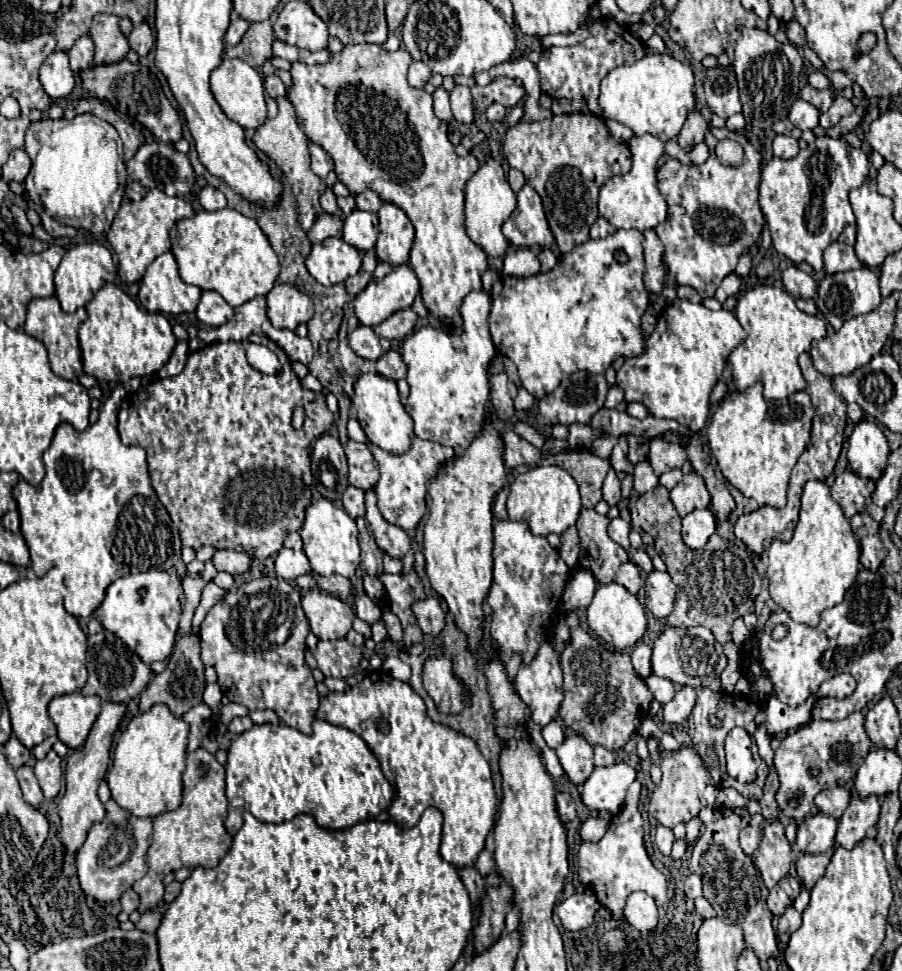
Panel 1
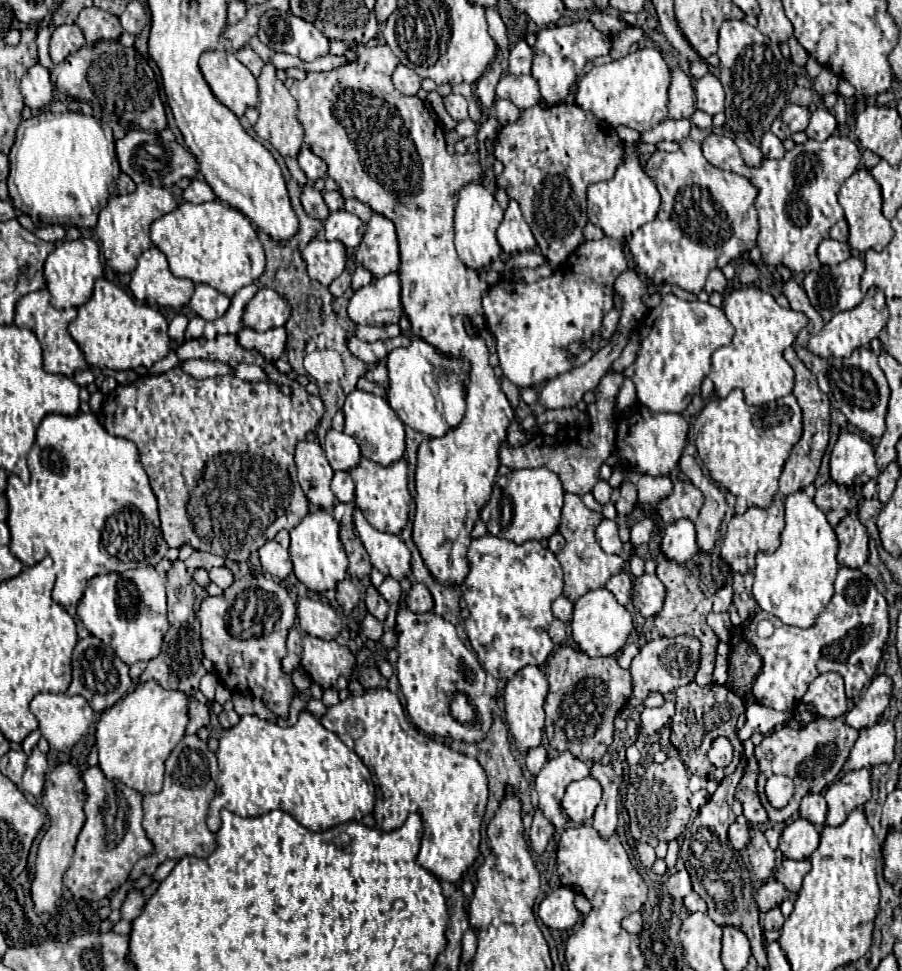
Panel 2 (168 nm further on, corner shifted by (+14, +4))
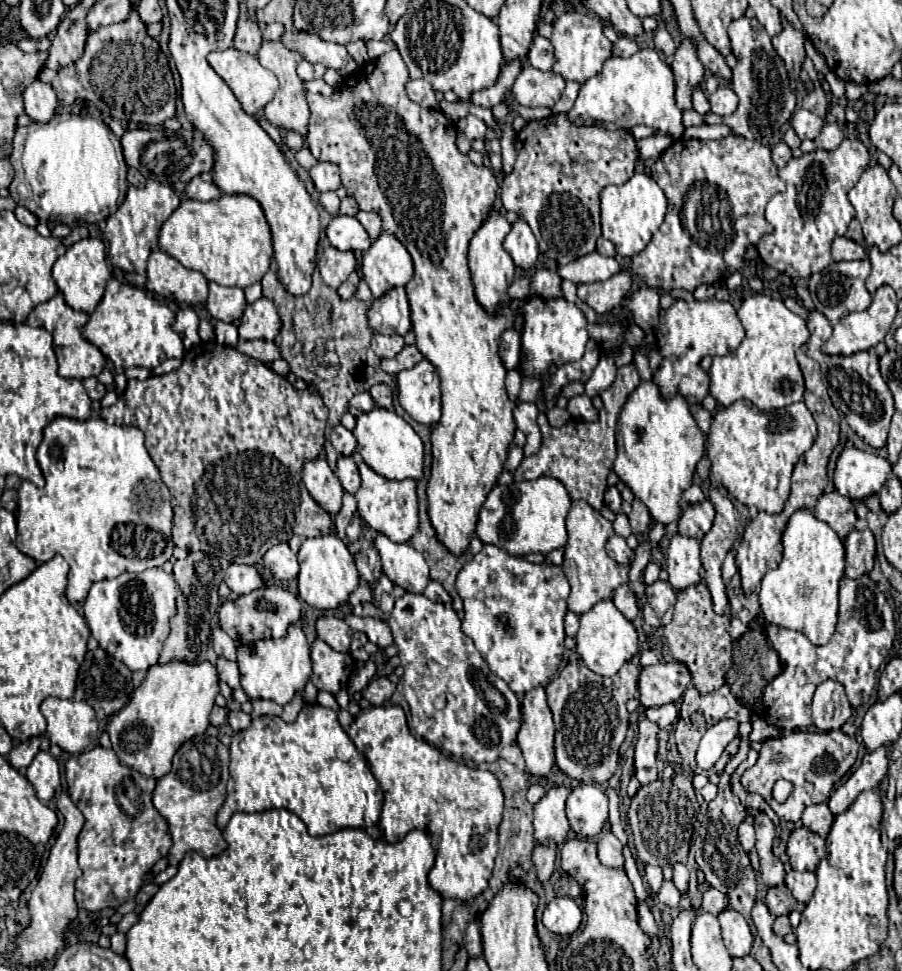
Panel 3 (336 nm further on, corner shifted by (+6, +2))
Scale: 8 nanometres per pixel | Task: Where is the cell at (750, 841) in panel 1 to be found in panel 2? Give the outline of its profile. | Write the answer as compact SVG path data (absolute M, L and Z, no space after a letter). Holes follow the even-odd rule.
M734 822L734 824L728 828L728 838L730 838L730 842L732 842L732 846L734 846L736 850L746 848L746 844L748 844L748 826L742 826L742 824Z

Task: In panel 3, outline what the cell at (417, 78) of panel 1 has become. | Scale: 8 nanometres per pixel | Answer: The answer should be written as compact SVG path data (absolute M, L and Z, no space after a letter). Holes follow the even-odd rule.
M410 80L406 90L408 90L410 100L414 100L416 104L420 104L424 108L438 108L438 100L434 96L434 90L432 90L430 82L426 82L426 80Z

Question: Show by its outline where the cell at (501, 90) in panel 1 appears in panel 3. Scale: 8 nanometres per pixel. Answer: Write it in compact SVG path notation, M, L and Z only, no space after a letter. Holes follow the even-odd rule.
M526 64L520 76L516 78L512 92L516 102L522 106L554 108L554 104L560 100L564 92L564 86L566 86L566 80L560 74L542 72Z

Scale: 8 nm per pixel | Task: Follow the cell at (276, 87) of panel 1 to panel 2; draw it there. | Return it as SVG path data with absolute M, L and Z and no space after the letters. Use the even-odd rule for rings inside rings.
M250 46L238 50L238 52L236 52L236 58L238 58L254 76L258 76L258 74L262 72L262 68L264 68L264 62L260 60L260 56L258 56L256 52L250 50Z

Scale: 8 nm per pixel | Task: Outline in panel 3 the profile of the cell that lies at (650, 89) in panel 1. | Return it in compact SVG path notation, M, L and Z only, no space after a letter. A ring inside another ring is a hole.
M650 48L638 50L630 58L618 58L618 56L608 58L602 68L602 74L590 78L580 88L576 104L568 116L576 125L578 118L580 123L604 124L622 130L630 130L632 126L646 124L668 132L668 136L672 138L680 138L684 134L682 112L676 108L674 102L672 70L664 62L664 58L660 58L660 54Z

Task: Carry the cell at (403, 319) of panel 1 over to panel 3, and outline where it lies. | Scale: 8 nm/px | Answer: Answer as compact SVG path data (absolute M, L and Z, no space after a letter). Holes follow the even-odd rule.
M376 334L372 338L372 350L376 352L378 358L394 358L402 348L404 348L404 338L398 334L394 336Z

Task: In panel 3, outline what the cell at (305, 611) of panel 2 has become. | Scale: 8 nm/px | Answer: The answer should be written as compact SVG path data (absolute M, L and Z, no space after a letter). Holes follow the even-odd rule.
M322 616L316 622L316 632L318 632L318 638L324 640L336 652L350 650L350 642L352 642L354 632L344 620L340 620L336 616Z

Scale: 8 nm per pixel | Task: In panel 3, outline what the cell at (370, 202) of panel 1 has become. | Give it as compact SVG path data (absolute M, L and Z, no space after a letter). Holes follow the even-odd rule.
M358 212L356 218L366 228L366 232L370 234L370 240L376 240L382 234L382 220L376 212Z

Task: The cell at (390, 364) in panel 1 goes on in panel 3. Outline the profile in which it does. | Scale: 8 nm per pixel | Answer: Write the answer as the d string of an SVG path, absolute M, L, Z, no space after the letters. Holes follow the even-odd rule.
M384 384L374 386L374 388L370 390L370 396L374 398L376 406L386 408L386 410L394 410L394 408L392 408L392 394L390 394L390 388L388 388L388 386L384 386Z

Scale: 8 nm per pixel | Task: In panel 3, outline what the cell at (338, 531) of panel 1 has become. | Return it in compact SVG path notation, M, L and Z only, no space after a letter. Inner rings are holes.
M326 534L302 542L298 552L298 562L300 562L298 594L312 608L336 610L344 606L350 594L358 588L358 570L354 566L354 558L348 552L346 544L336 534Z

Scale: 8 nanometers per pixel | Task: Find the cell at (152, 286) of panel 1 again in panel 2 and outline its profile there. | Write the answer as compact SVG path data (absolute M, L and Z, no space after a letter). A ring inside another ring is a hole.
M152 246L140 254L130 280L130 290L138 304L180 308L190 302L194 284L190 280L176 278L168 268L166 256Z

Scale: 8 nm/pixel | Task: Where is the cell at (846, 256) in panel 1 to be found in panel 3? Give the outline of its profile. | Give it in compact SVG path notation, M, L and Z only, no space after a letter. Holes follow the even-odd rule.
M840 236L832 244L832 258L836 262L842 262L842 260L860 260L860 258L866 258L866 250L860 244L856 244L854 240L850 240L846 236Z

